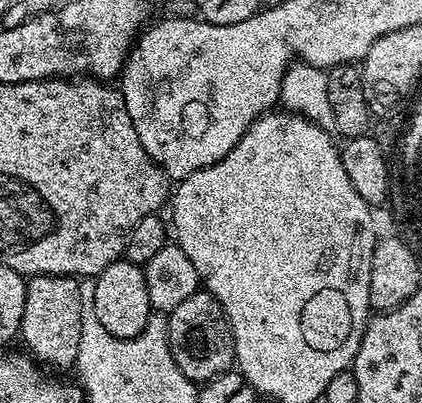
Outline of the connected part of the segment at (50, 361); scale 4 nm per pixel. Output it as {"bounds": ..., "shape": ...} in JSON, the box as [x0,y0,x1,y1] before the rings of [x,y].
{"bounds":[20,276,80,370],"shape":[[[31,276],[29,277],[26,286],[26,302],[24,306],[24,318],[22,319],[22,330],[20,333],[20,340],[26,343],[25,351],[39,365],[45,366],[50,370],[58,370],[54,368],[70,368],[73,369],[78,362],[78,351],[80,350],[80,286],[79,281],[72,276]]]}

